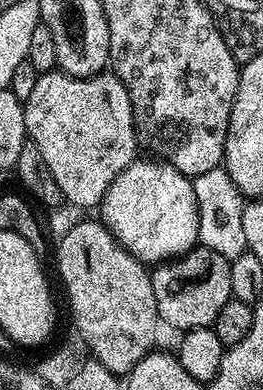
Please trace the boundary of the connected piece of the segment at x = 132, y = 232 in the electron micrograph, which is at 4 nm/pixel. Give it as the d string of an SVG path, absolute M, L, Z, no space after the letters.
M151 161L131 163L104 195L104 202L98 208L99 218L105 227L109 227L112 235L129 253L145 265L159 265L174 259L179 259L186 252L191 251L198 243L198 207L192 188L192 179L169 163Z

